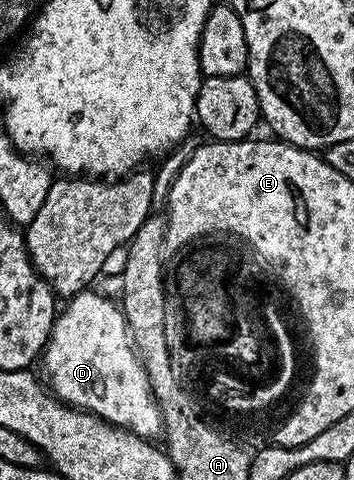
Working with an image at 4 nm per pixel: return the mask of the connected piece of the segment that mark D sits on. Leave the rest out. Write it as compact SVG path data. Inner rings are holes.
M92 292L77 293L65 304L68 305L65 309L63 306L59 310L42 354L43 380L52 396L65 405L94 413L139 437L159 438L164 420L160 418L144 363L128 333L123 308L110 298Z

